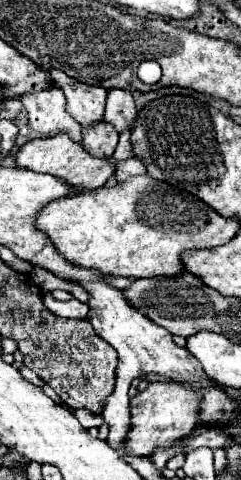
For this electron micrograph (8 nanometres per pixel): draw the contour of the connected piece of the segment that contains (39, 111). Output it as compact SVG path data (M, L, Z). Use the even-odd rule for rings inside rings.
M50 84L42 92L22 94L20 102L28 112L30 128L34 128L36 132L66 132L76 142L82 140L80 124L66 112L66 98L56 84Z

